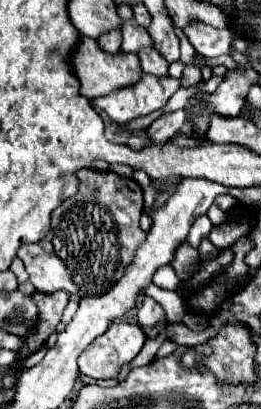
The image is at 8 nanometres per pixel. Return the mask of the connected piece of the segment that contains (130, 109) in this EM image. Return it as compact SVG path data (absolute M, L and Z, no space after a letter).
M144 75L132 87L124 87L124 89L112 91L110 95L94 99L94 105L106 111L112 121L124 127L138 117L144 117L152 111L162 109L178 89L180 89L178 79L172 79L172 77L158 79L152 75Z

